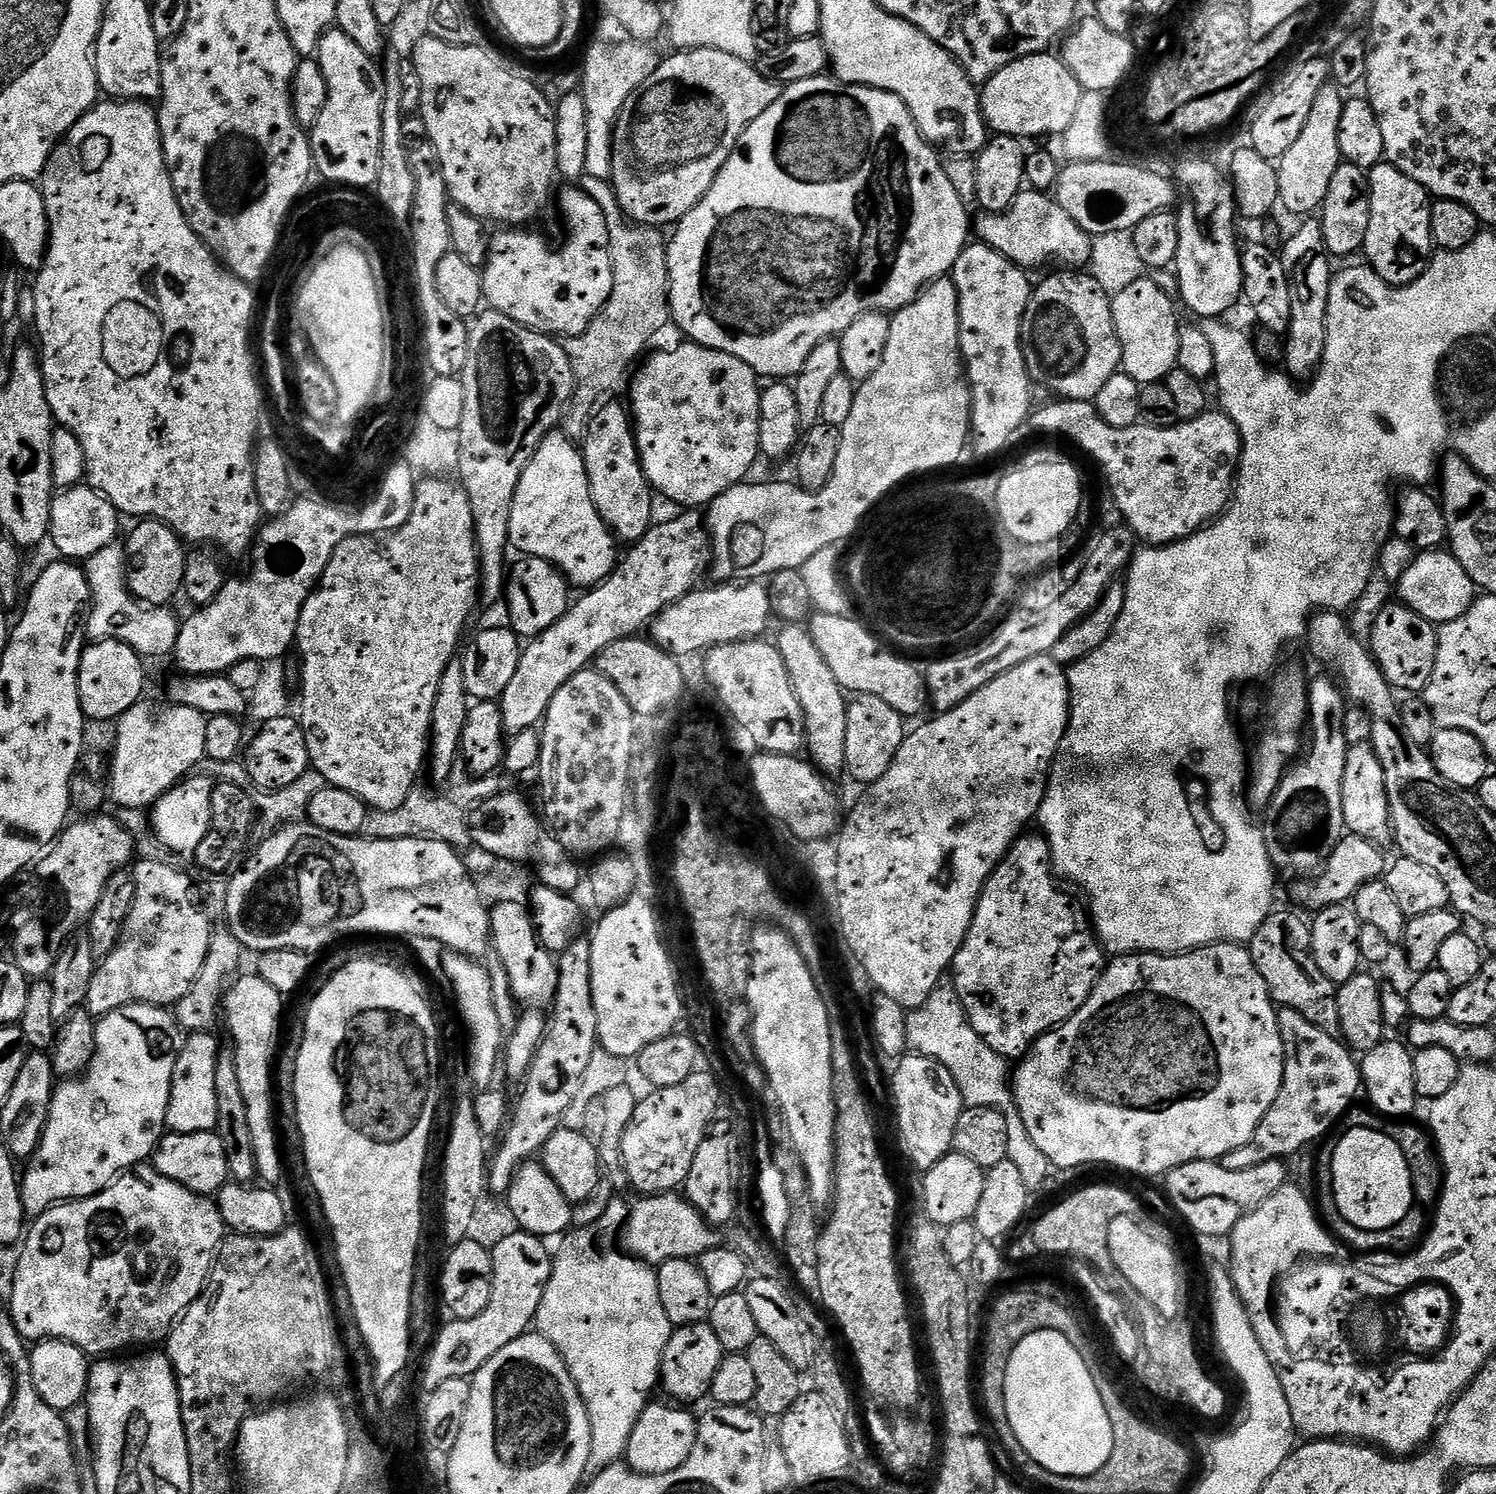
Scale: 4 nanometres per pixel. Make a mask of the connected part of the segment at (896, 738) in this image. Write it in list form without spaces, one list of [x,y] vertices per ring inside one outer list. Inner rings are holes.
[[[853,695],[848,700],[846,714],[846,758],[844,767],[847,775],[852,775],[863,786],[871,786],[886,770],[890,770],[890,762],[898,754],[906,735],[905,717],[890,706],[890,702],[882,702],[877,696]]]

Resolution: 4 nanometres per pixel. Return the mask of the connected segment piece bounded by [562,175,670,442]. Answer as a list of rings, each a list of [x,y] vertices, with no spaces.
[[[584,175],[578,181],[578,186],[590,194],[598,206],[602,206],[602,214],[606,216],[610,234],[608,249],[612,263],[612,289],[610,298],[592,319],[587,330],[563,341],[574,370],[576,388],[564,414],[562,431],[573,442],[583,441],[590,418],[598,408],[613,398],[623,397],[623,392],[625,395],[629,391],[634,369],[645,355],[644,347],[670,324],[665,233],[658,228],[633,226],[625,222],[626,217],[620,209],[616,192],[608,180]]]

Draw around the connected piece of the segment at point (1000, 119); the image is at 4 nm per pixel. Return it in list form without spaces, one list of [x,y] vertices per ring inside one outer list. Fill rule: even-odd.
[[[1059,55],[1027,56],[1010,62],[979,89],[984,122],[997,136],[1056,136],[1063,134],[1077,113],[1080,83]]]

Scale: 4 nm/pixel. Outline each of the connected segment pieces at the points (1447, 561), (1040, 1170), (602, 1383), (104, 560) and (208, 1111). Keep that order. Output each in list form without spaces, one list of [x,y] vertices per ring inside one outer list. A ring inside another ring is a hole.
[[[1424,550],[1415,557],[1398,581],[1399,603],[1437,626],[1449,624],[1466,614],[1478,595],[1476,584],[1448,550]]]
[[[942,982],[926,998],[921,1008],[908,1012],[908,1047],[915,1055],[928,1056],[950,1070],[954,1082],[958,1082],[958,1090],[967,1107],[981,1107],[980,1096],[996,1096],[994,1107],[1006,1118],[1010,1134],[1007,1160],[1014,1162],[1029,1193],[1036,1194],[1039,1188],[1046,1187],[1048,1175],[1053,1175],[1054,1169],[1046,1154],[1042,1154],[1042,1150],[1034,1146],[1034,1138],[1030,1138],[1030,1130],[1026,1130],[1020,1111],[1016,1109],[1016,1102],[1012,1099],[1009,1061],[990,1050],[990,1046],[986,1046],[982,1038],[978,1038],[974,1026],[970,1026],[968,1015],[964,1013],[953,984]]]
[[[612,1200],[597,1218],[596,1228],[577,1227],[559,1241],[560,1249],[555,1249],[554,1252],[550,1282],[542,1294],[542,1306],[538,1306],[534,1321],[535,1331],[545,1336],[566,1362],[588,1411],[589,1477],[594,1477],[606,1470],[606,1466],[619,1464],[625,1459],[638,1418],[653,1399],[652,1391],[658,1388],[660,1363],[674,1331],[670,1318],[666,1318],[666,1310],[662,1310],[662,1298],[658,1298],[656,1268],[623,1250],[615,1252],[612,1248],[604,1248],[608,1244],[608,1236],[615,1237],[623,1229],[629,1211],[629,1201]]]
[[[114,542],[97,556],[92,556],[84,566],[91,588],[92,605],[85,621],[85,635],[91,641],[118,640],[140,653],[141,657],[164,656],[175,653],[176,639],[181,621],[168,606],[143,604],[128,591],[124,571],[124,549]]]
[[[188,1032],[180,1048],[178,1062],[174,1062],[174,1078],[170,1086],[170,1102],[166,1106],[166,1128],[178,1134],[198,1134],[216,1131],[218,1122],[218,1058],[221,1041],[215,1040],[212,1032]]]

